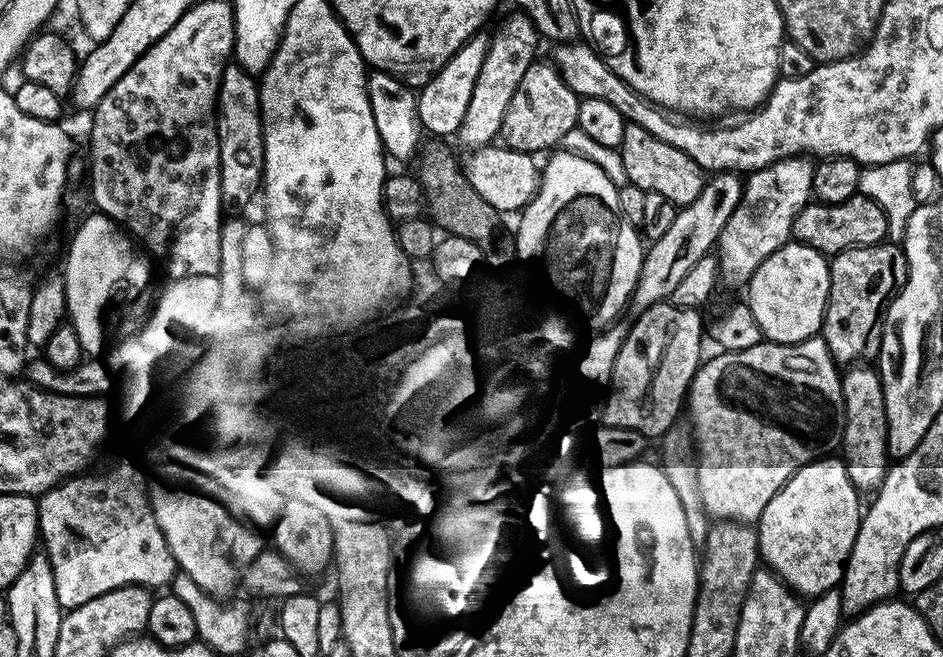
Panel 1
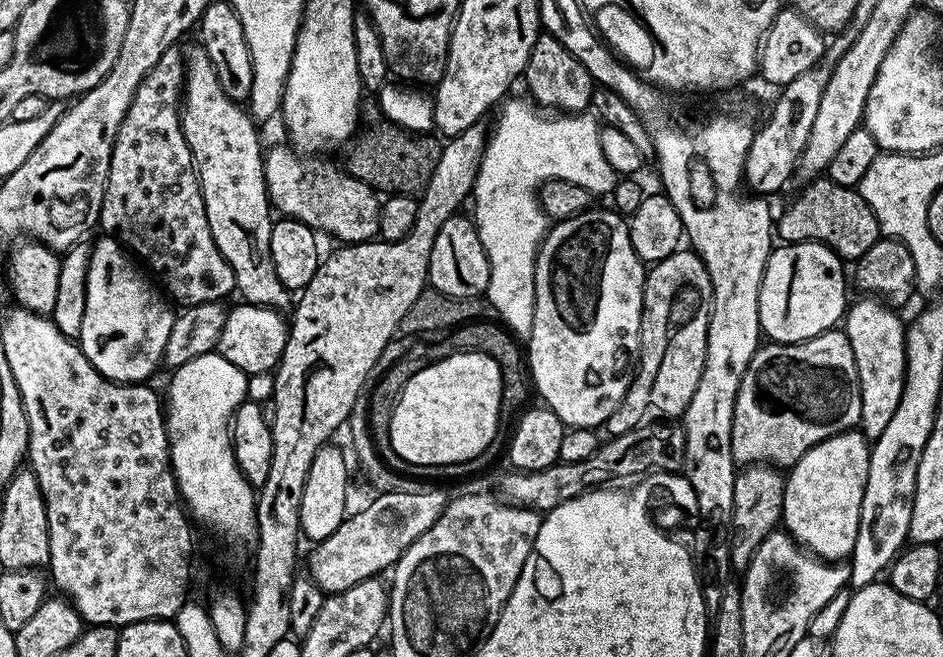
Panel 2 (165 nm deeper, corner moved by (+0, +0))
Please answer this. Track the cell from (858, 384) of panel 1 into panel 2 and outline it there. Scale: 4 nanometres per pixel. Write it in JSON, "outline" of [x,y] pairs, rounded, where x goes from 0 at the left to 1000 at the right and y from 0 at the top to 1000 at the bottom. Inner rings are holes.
{"outline":[[[912,455],[916,457],[910,458],[908,464],[905,461],[898,470],[893,489],[893,504],[899,510],[901,533],[906,533],[906,551],[910,563],[910,588],[914,606],[914,630],[910,651],[919,670],[928,673],[935,661],[935,654],[940,654],[944,636],[948,636],[952,612],[957,612],[961,554],[961,493],[946,476],[949,473],[936,455]]]}

